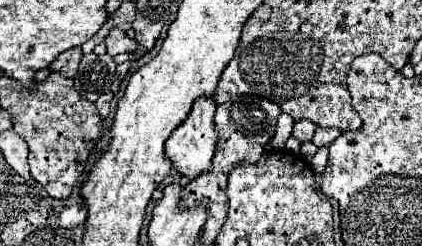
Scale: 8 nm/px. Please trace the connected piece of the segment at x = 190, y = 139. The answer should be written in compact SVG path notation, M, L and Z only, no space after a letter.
M199 97L189 113L189 117L171 133L171 137L165 143L165 157L173 163L173 167L187 179L195 179L205 171L211 171L211 159L215 153L217 145L217 133L213 125L213 115L215 115L215 101L213 97Z

